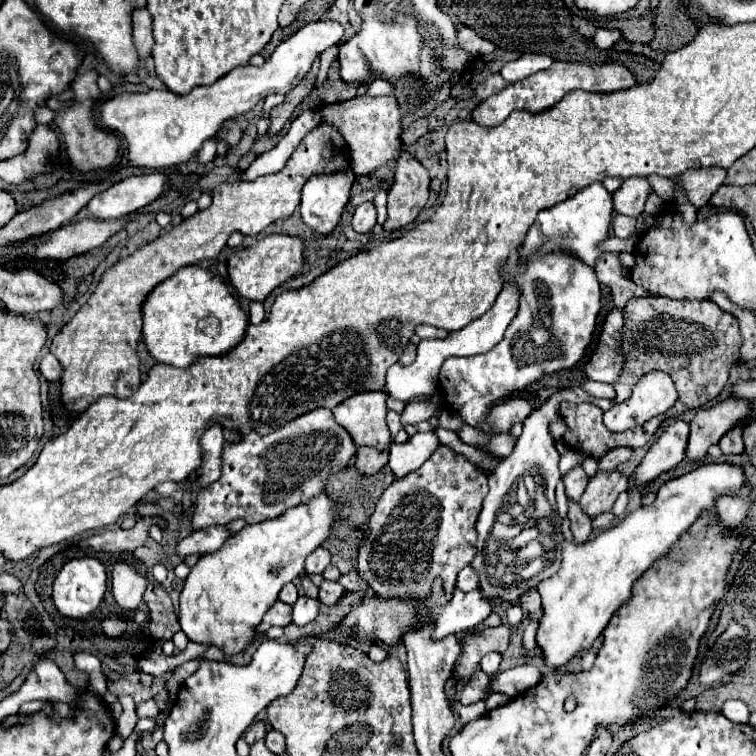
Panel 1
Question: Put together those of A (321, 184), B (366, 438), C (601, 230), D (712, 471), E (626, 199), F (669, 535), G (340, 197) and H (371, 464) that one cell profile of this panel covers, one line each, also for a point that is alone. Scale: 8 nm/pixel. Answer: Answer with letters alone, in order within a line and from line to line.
A G
B
C
D F
E
H

